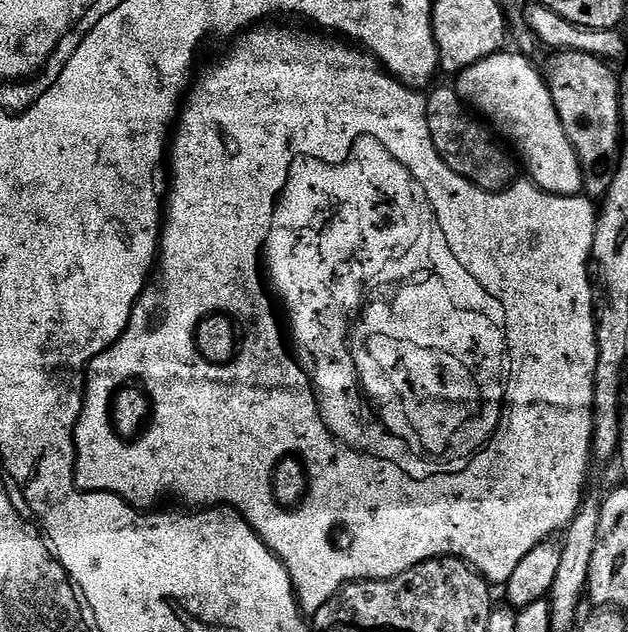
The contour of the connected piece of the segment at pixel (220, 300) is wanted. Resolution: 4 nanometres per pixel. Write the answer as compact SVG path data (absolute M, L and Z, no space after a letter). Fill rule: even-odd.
M267 24L267 25L266 25L266 26L265 26L265 27L254 27L254 28L251 28L251 29L250 29L250 30L249 30L249 32L247 32L247 33L246 33L246 34L245 34L245 36L243 36L243 37L242 37L242 38L241 38L241 40L239 40L239 41L238 41L238 42L237 42L237 44L238 44L238 43L239 43L239 45L238 45L238 46L236 46L236 47L235 47L235 49L234 49L234 50L232 50L232 51L231 51L231 53L230 53L230 54L228 54L228 55L227 55L227 57L226 57L226 58L224 58L224 59L223 59L223 61L222 61L222 62L220 62L220 63L219 63L219 65L218 65L218 66L216 66L216 67L215 67L215 69L214 69L214 70L212 70L212 71L211 71L211 73L206 73L206 74L204 74L204 75L203 75L203 77L202 77L202 78L200 78L200 79L199 79L199 81L198 81L198 78L197 78L197 80L195 80L195 81L194 81L194 82L193 82L193 85L192 85L192 88L191 88L191 89L190 89L190 90L189 90L189 92L187 92L187 94L186 94L186 96L185 96L185 98L184 98L184 104L183 104L183 105L182 105L182 106L181 106L181 109L180 109L180 112L179 112L179 114L178 114L178 120L177 120L177 122L176 122L176 132L175 132L175 133L174 133L174 134L173 134L173 137L172 137L172 148L171 148L171 149L170 149L170 150L169 150L169 153L168 153L168 196L167 196L167 197L166 197L166 198L165 198L165 201L164 201L164 220L163 220L163 221L162 221L162 222L161 222L161 225L160 225L160 248L159 248L159 250L158 250L158 259L157 259L157 262L156 262L156 280L155 280L155 281L154 281L154 282L153 282L153 283L150 283L150 284L147 284L147 287L146 287L146 290L145 290L145 291L144 291L144 292L143 292L143 293L142 293L142 294L141 294L141 295L139 295L139 296L138 296L138 302L136 302L136 304L135 304L135 305L134 305L134 310L133 310L133 311L132 311L132 315L131 315L131 316L130 316L130 322L129 322L129 323L128 323L128 327L127 327L127 328L126 328L126 329L125 329L125 330L124 330L124 332L123 332L123 333L122 333L122 334L121 334L121 335L120 335L120 339L119 339L119 340L118 340L118 341L117 341L117 342L116 342L116 344L114 344L114 346L112 346L112 348L111 348L111 349L106 349L106 350L105 350L105 351L104 351L104 352L103 352L103 353L101 353L101 355L99 355L99 356L98 356L98 357L94 357L94 358L93 358L93 359L92 359L92 363L91 363L91 364L90 364L90 365L89 365L89 367L88 367L88 368L87 368L87 371L86 371L86 395L85 395L85 397L83 397L83 398L82 398L82 414L80 414L80 416L78 416L78 422L77 422L77 423L76 423L76 427L75 427L75 428L74 428L74 452L75 452L75 454L74 454L74 484L75 484L75 485L77 485L77 486L78 486L78 488L79 488L79 489L81 489L81 490L82 490L82 492L84 492L84 493L111 493L111 494L112 494L112 495L116 495L116 496L117 496L117 497L119 497L119 498L120 498L120 499L124 499L124 500L125 500L125 501L127 501L127 502L128 502L128 504L129 504L129 505L133 505L133 506L134 506L134 508L135 508L135 509L137 509L137 510L139 510L139 511L146 511L146 510L149 510L149 509L150 509L150 508L151 508L151 507L154 507L154 506L157 506L157 505L154 505L154 504L156 504L156 503L157 503L157 501L162 501L162 500L164 500L164 499L165 499L165 497L175 497L175 499L176 499L176 500L178 500L178 501L183 501L183 503L184 503L184 504L186 504L186 505L183 505L183 506L186 506L186 507L229 507L229 508L231 508L231 509L235 509L235 511L236 511L236 512L238 512L238 513L239 513L239 514L240 514L240 516L241 516L241 517L242 517L242 518L243 518L243 519L245 519L245 521L246 521L246 522L247 522L247 523L249 523L249 524L250 524L250 525L251 525L251 526L252 526L252 527L253 527L253 528L254 528L254 529L255 529L255 531L256 531L256 532L258 532L258 534L259 534L259 535L260 535L260 539L264 539L264 543L265 543L265 544L266 544L266 545L267 545L267 547L269 547L269 549L271 549L271 550L272 550L272 552L274 552L274 553L275 553L275 555L276 555L276 556L277 556L277 557L278 557L278 558L279 558L279 559L280 559L280 560L282 560L282 562L283 562L283 563L284 563L284 567L285 567L285 568L286 568L286 570L287 570L287 571L288 571L288 575L289 575L289 576L290 576L290 578L291 578L291 579L292 579L292 587L293 587L293 588L294 588L294 596L295 596L295 597L297 597L297 598L298 598L298 607L299 607L299 609L301 609L301 610L302 610L302 612L303 612L303 614L306 614L306 615L312 615L312 614L314 614L314 613L315 613L315 612L316 612L316 611L320 611L320 607L324 607L324 603L328 603L328 599L332 599L332 598L333 598L333 597L336 597L336 596L338 596L338 593L339 593L339 591L340 591L340 590L341 590L341 589L343 589L343 588L344 588L344 587L345 587L345 586L346 586L346 585L351 585L351 583L353 583L353 581L383 581L383 580L384 580L384 579L392 579L392 578L393 578L393 577L395 577L395 576L396 576L396 575L400 575L400 574L401 574L401 573L403 573L403 572L404 572L404 571L408 571L408 570L409 570L409 569L411 569L411 568L412 568L412 567L416 567L416 566L417 566L417 565L419 565L419 563L420 563L420 562L422 562L422 561L430 561L430 560L431 560L431 559L433 559L433 558L434 558L434 557L459 557L459 558L460 558L460 560L462 560L462 561L466 561L466 562L467 562L467 563L468 563L468 564L470 564L470 565L472 565L472 566L473 566L473 567L474 567L474 569L475 569L475 571L477 571L477 573L481 573L481 574L482 574L482 576L483 576L483 577L485 577L485 578L486 578L486 580L487 580L487 581L489 581L489 582L490 582L490 584L491 584L491 586L494 586L494 587L502 587L502 586L505 586L505 583L506 583L506 580L508 580L508 579L509 579L509 577L510 577L510 576L511 576L511 575L512 575L512 571L516 571L516 567L517 567L517 566L518 566L518 564L519 564L519 563L520 563L520 559L524 559L524 555L528 555L528 551L532 551L532 550L533 550L533 549L534 549L534 548L536 548L536 546L537 546L537 545L539 545L539 544L540 544L540 543L541 543L541 542L542 542L542 541L548 541L548 540L551 540L551 538L553 538L553 537L554 537L554 536L555 536L555 535L558 535L558 534L561 534L561 533L562 533L562 532L563 532L563 531L565 531L565 530L567 530L567 529L569 529L569 528L570 528L570 525L571 525L571 524L572 524L572 523L573 523L573 521L574 521L574 516L575 516L575 515L576 515L576 514L578 514L578 508L579 508L579 507L580 507L580 503L581 503L581 502L582 502L582 498L583 498L583 496L584 496L584 494L585 494L585 493L586 493L586 492L587 492L587 489L588 489L588 486L586 486L586 476L588 476L588 475L589 475L589 473L590 473L590 469L591 469L591 470L592 470L592 458L591 458L591 455L590 455L590 448L591 448L591 447L592 447L592 435L593 435L593 434L594 434L594 376L595 376L595 375L596 375L596 355L597 355L597 354L598 354L598 344L597 344L597 343L596 343L596 327L595 327L595 326L594 326L594 287L593 287L593 285L591 285L591 284L590 284L590 252L591 252L591 251L592 251L592 243L593 243L593 242L594 242L594 227L595 227L595 224L596 224L596 205L595 205L595 202L594 202L594 201L593 201L593 200L590 200L590 199L587 199L587 198L586 198L586 197L585 197L585 196L582 196L582 195L579 195L579 196L576 196L576 197L557 197L557 195L555 195L555 193L546 193L546 192L545 192L545 191L543 191L543 189L541 189L541 188L540 188L540 187L539 187L539 186L538 186L538 185L536 185L536 184L534 184L534 182L533 182L533 181L531 181L531 180L529 180L529 179L523 179L523 181L522 181L522 179L518 179L518 180L515 180L515 182L514 182L514 184L513 184L513 185L511 185L511 186L510 186L510 188L509 188L509 189L503 189L503 190L502 190L502 192L501 192L501 193L489 193L489 192L488 192L488 191L484 191L484 190L483 190L483 189L481 189L481 188L480 188L480 187L476 187L476 186L475 186L475 185L474 185L474 184L473 184L473 183L472 183L472 182L471 182L471 181L469 181L469 180L468 180L468 179L464 179L464 178L463 178L463 177L461 177L461 176L460 176L460 175L456 175L456 171L452 171L452 167L448 167L448 163L444 163L444 159L440 159L440 155L439 155L439 154L438 154L438 152L437 152L437 151L436 151L436 147L435 147L435 146L434 146L434 144L433 144L433 143L432 143L432 135L431 135L431 134L430 134L430 132L429 132L429 131L428 131L428 119L427 119L427 118L426 118L426 97L425 97L425 96L423 96L423 94L421 94L421 95L420 95L420 94L418 94L418 93L421 93L421 92L419 92L419 90L418 90L418 89L417 89L417 88L414 88L414 87L411 87L411 86L408 86L408 85L404 85L404 84L402 84L402 82L401 82L401 81L399 81L399 80L398 80L398 78L397 78L397 77L392 77L392 76L390 76L390 74L389 74L389 73L387 73L387 72L385 72L385 71L384 71L384 69L383 69L383 66L382 66L382 65L381 65L381 64L380 64L380 62L378 62L378 61L377 61L377 59L375 59L375 57L374 57L374 56L372 56L372 55L371 55L371 54L370 54L370 53L369 53L369 52L366 52L366 51L363 51L363 50L362 50L362 49L361 49L361 48L358 48L358 47L355 47L355 46L354 46L354 45L353 45L353 44L350 44L350 43L347 43L347 42L346 42L346 41L345 41L345 40L342 40L342 39L335 39L335 38L334 38L334 37L333 37L333 36L330 36L330 35L323 35L323 34L322 34L322 33L321 33L321 32L318 32L318 31L313 31L313 32L314 32L314 33L301 33L301 31L300 31L300 30L298 30L298 29L277 29L277 27L276 27L276 26L274 26L274 25L270 25L270 26L269 26L269 25L270 25L270 24ZM293 373L296 373L296 374L297 374L297 375L298 375L298 376L299 376L299 377L298 377L298 378L296 378L296 379L295 379L295 381L294 381L294 382L292 382L292 383L291 383L291 385L290 385L290 376L292 376L292 375L293 375ZM134 389L150 389L150 391L152 391L152 395L154 395L154 399L156 399L156 427L152 427L152 433L150 433L150 435L148 435L148 439L144 439L144 443L134 443ZM340 528L342 528L342 529L344 529L344 530L345 530L345 531L346 531L346 532L347 532L347 533L348 533L348 534L349 534L349 535L350 535L350 536L351 536L351 539L350 539L350 545L346 545L346 546L344 546L344 547L343 547L343 549L341 549L341 547L340 547L340 546L338 546L338 545L336 545L336 544L335 544L335 543L334 543L334 542L332 542L332 541L330 541L330 531L334 531L334 530L336 530L336 529L340 529Z

